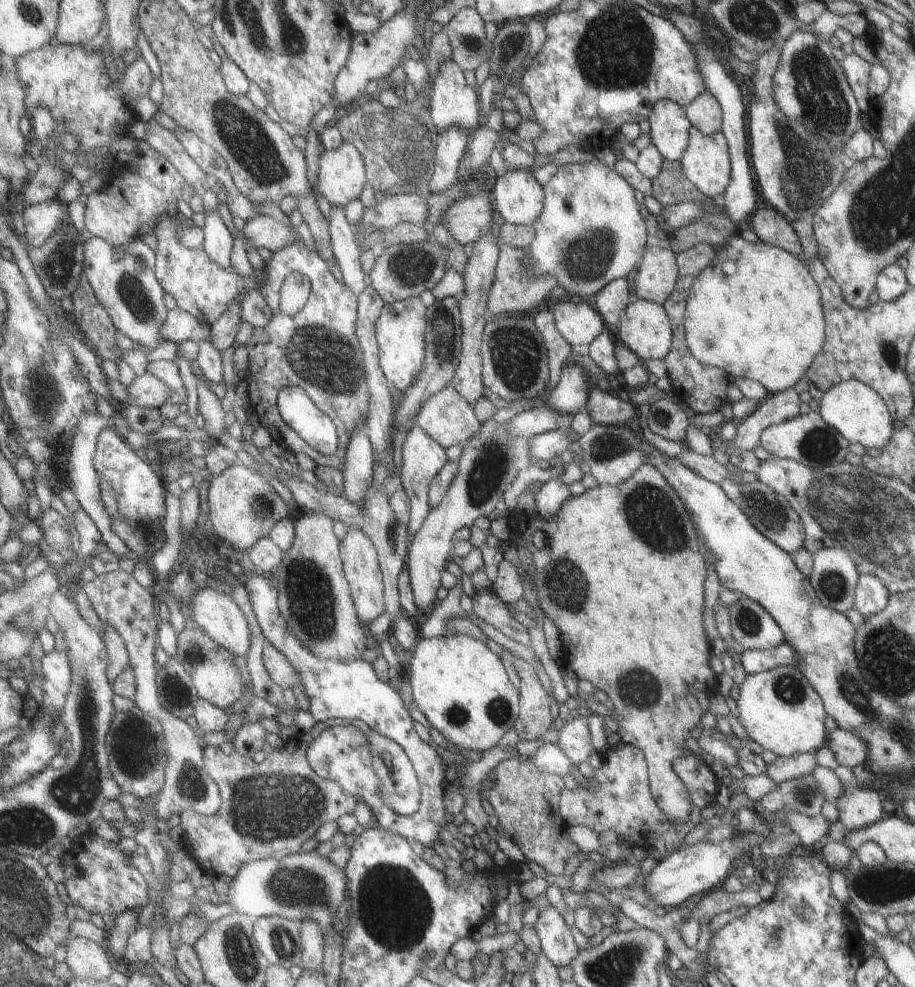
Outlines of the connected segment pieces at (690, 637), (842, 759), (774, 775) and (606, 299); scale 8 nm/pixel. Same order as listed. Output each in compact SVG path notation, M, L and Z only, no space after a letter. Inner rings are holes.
M644 463L628 480L617 485L599 485L596 488L586 489L586 492L576 496L570 496L566 502L560 506L558 512L550 520L542 520L537 514L529 515L520 512L518 508L514 511L504 511L507 513L511 534L508 539L517 548L529 548L532 554L532 590L535 597L538 596L538 602L541 610L548 616L560 634L562 658L568 665L568 668L578 676L579 680L588 680L598 689L608 695L608 698L614 703L612 712L619 716L618 734L624 743L640 748L644 753L648 764L649 789L651 795L664 816L668 816L670 824L682 826L692 808L691 796L684 782L678 778L672 769L672 762L680 756L692 755L693 751L686 746L686 740L690 737L690 731L700 726L701 716L704 711L700 709L700 704L696 699L696 694L706 692L712 694L716 686L717 675L710 668L711 642L704 632L704 597L706 580L706 560L704 554L700 551L699 541L695 534L694 524L684 502L680 496L672 490L664 476L650 464ZM535 532L544 532L546 536L546 545L543 548L536 548L532 545L532 536Z
M836 727L827 734L825 746L832 752L832 758L835 760L836 765L842 764L850 766L850 768L860 764L866 765L868 746L854 732Z
M815 751L800 753L794 756L778 757L774 762L766 766L766 776L770 776L776 784L804 776L816 768Z
M626 277L616 278L610 281L604 288L600 289L588 303L604 318L607 328L614 330L619 323L620 317L623 315L626 305L631 302L630 288L628 287L628 280Z

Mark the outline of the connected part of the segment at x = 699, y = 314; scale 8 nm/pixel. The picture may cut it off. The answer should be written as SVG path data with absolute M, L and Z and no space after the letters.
M740 233L730 236L724 246L715 248L715 252L716 256L714 256L712 262L694 278L694 282L692 282L688 291L684 319L685 341L688 350L698 362L722 368L732 379L747 378L755 380L766 388L769 393L780 392L793 387L802 378L802 375L807 374L808 368L812 366L812 362L820 354L820 350L824 346L824 338L826 338L820 291L810 274L807 264L802 258L786 252L783 248L762 242L760 239L757 242L747 242L741 237Z

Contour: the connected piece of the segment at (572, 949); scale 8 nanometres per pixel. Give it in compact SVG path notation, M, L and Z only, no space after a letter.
M556 907L544 908L533 926L540 948L544 956L558 966L566 966L580 956L582 949L578 948L572 936L572 930L566 924L562 914Z

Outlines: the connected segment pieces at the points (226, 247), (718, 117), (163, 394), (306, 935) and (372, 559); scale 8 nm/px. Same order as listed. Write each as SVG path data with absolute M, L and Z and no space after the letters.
M207 212L208 224L206 224L206 240L204 248L212 257L217 260L222 268L232 269L232 248L234 248L234 236L232 230L228 228L226 220L216 214L216 212Z
M708 90L699 94L684 106L685 114L692 126L696 126L704 134L714 134L721 130L723 112L720 104Z
M152 373L137 375L128 388L128 398L119 402L121 409L130 406L161 408L170 398L170 386Z
M306 920L302 924L304 956L300 965L304 970L320 970L325 963L327 937L316 920Z
M348 527L343 539L343 560L347 568L347 579L351 582L359 617L370 624L384 616L388 610L387 586L384 582L383 565L381 564L379 548L375 540L368 536L364 529Z

